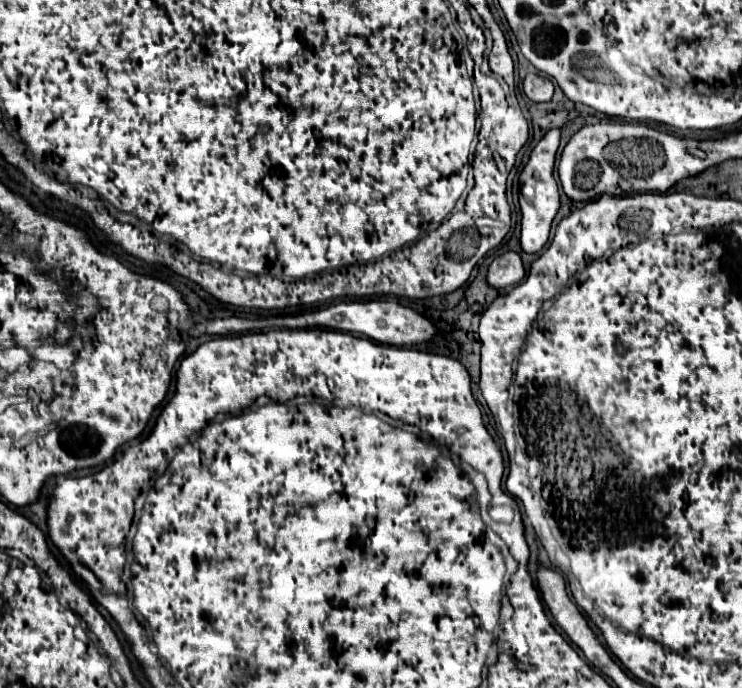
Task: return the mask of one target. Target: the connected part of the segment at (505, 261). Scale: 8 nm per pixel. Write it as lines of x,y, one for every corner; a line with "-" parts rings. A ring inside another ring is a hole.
506,251
504,255
496,257
488,269
488,283
496,289
506,289
510,285
520,283
524,277
522,257
516,251

